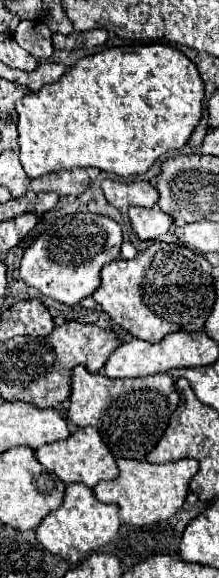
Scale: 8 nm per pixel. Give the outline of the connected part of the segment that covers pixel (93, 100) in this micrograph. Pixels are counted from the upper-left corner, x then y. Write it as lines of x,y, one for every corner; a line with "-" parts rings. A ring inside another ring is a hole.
163,43
87,55
53,85
17,101
21,165
31,179
73,167
97,167
119,177
145,173
161,155
187,143
201,121
203,93
197,67

